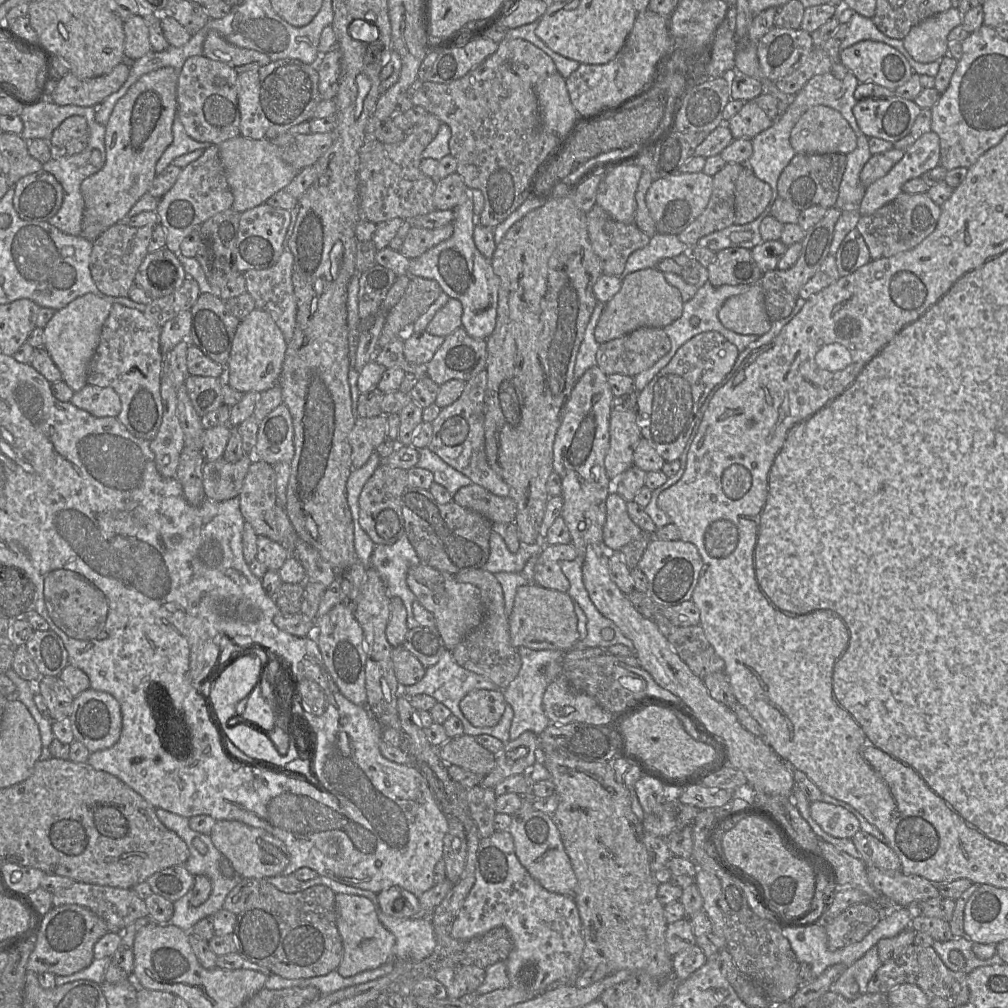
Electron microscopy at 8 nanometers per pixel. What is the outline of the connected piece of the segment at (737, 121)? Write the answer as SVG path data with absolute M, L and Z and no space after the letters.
M755 101L744 102L742 109L727 122L734 139L752 139L773 124Z

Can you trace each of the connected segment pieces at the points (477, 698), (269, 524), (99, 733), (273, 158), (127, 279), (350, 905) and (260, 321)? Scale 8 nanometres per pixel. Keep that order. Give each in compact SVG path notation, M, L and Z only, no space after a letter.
M476 689L460 701L460 709L468 721L477 728L496 726L501 720L507 702L503 690Z
M263 461L250 464L238 496L240 511L257 535L280 542L276 524L276 475L274 467Z
M91 688L74 697L68 716L74 740L81 742L90 753L112 747L122 729L121 708L106 692Z
M239 135L222 142L218 147L225 176L234 196L232 209L240 213L266 203L272 195L285 189L300 172L282 159L279 148L271 140L255 140Z
M117 223L108 228L93 242L90 272L97 288L103 294L114 297L129 296L139 266L149 253L148 245L154 228L154 224L131 227L128 224Z
M336 894L337 928L343 943L343 957L336 971L342 977L351 977L394 962L395 937L378 920L373 903L363 896Z
M255 308L241 320L232 342L227 364L229 385L240 392L261 393L278 384L288 342L271 315L260 308Z

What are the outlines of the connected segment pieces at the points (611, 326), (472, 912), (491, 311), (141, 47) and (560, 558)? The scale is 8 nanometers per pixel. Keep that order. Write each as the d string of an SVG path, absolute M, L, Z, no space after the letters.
M656 268L632 272L621 280L620 290L605 303L595 328L595 340L602 344L640 327L663 328L681 316L683 304L679 290L666 281L663 272Z
M495 831L491 836L480 840L475 883L452 923L450 934L454 939L467 940L499 926L504 926L510 931L514 943L505 960L510 986L534 997L555 985L572 983L581 972L584 939L575 898L543 888L520 863L515 854L513 837L508 831Z
M472 198L457 205L453 211L452 236L422 256L411 259L408 274L438 282L445 294L461 302L461 326L466 333L473 338L486 340L496 325L499 278L493 271L491 261L485 258L474 244L473 232L478 224L479 215L473 212Z
M139 14L131 16L123 22L125 33L124 55L126 60L137 60L152 50L149 30Z
M572 543L544 545L534 567L534 583L559 592L567 593L569 580L561 569L563 561L574 561L577 552Z

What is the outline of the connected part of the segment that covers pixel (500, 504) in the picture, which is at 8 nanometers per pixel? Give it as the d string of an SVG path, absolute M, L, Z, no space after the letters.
M478 484L460 488L453 495L453 502L476 511L491 523L514 523L517 507L515 501L507 497L492 494Z

